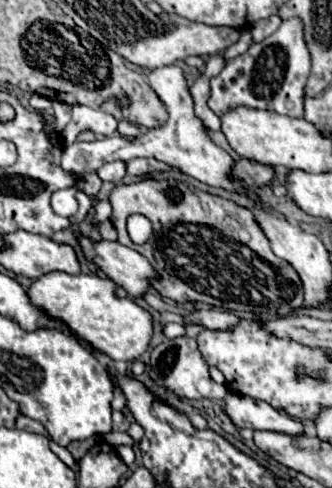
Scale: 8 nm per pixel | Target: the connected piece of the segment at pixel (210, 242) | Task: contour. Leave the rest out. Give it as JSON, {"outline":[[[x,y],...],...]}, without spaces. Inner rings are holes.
{"outline":[[[139,180],[135,184],[117,186],[109,198],[113,206],[111,222],[119,232],[119,242],[143,254],[161,274],[153,288],[175,302],[203,302],[231,312],[253,312],[269,316],[287,316],[303,306],[303,284],[299,274],[283,258],[275,256],[263,230],[259,228],[253,210],[243,208],[227,198],[191,188],[175,180]],[[131,214],[145,214],[153,222],[153,236],[143,246],[135,246],[125,230],[125,220]]]}

